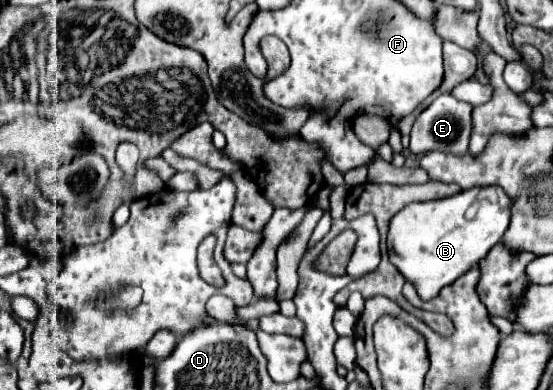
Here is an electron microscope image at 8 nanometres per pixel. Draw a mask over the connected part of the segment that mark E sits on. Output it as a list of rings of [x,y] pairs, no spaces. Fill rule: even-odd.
[[[442,94],[438,96],[426,110],[422,110],[414,126],[410,130],[410,148],[414,154],[426,152],[426,150],[444,150],[452,154],[464,154],[468,150],[468,140],[470,140],[470,112],[468,104],[460,104],[460,100]]]

